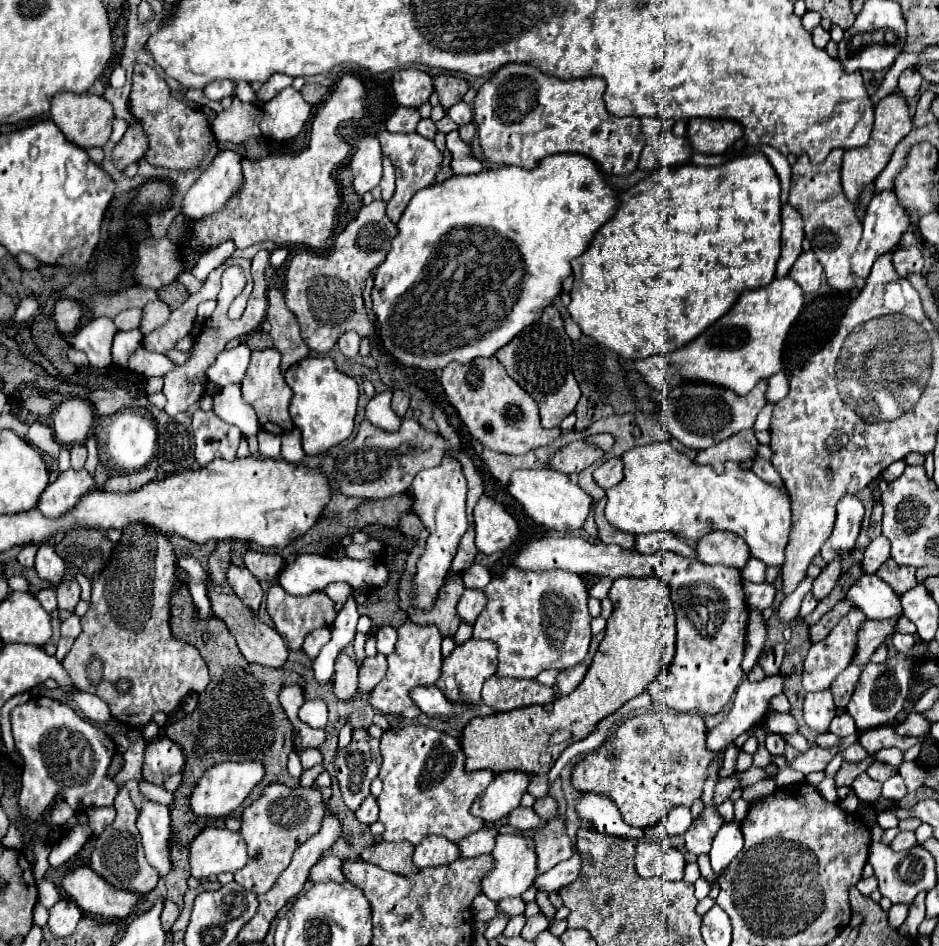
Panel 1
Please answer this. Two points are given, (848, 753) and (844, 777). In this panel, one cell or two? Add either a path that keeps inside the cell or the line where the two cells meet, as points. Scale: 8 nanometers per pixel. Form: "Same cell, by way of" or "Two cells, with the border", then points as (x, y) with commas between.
Two cells, with the border (845, 761), (858, 763), (867, 759), (867, 757), (872, 756)

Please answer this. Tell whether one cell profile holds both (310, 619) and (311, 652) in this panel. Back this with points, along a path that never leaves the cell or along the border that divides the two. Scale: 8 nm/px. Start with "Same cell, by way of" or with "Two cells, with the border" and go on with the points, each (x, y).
Two cells, with the border (302, 649), (306, 636), (310, 632), (312, 632), (312, 630), (317, 630), (318, 628), (331, 627)

